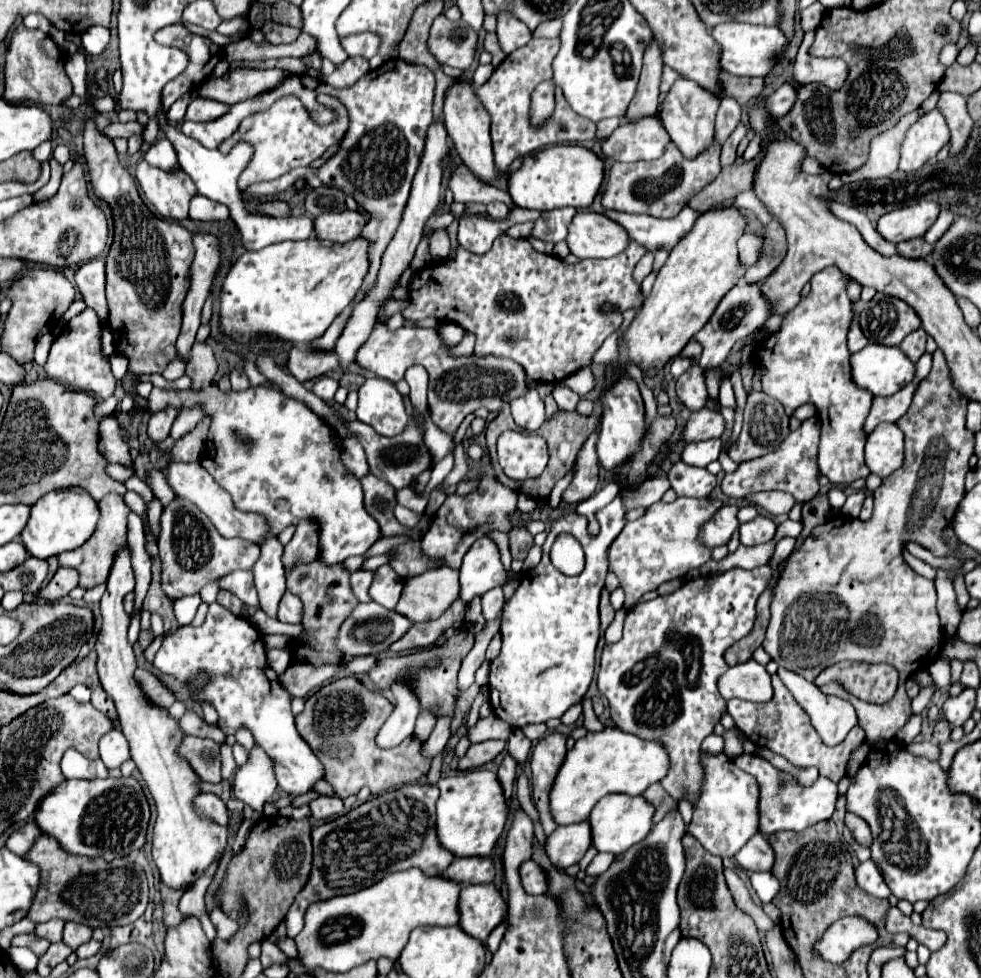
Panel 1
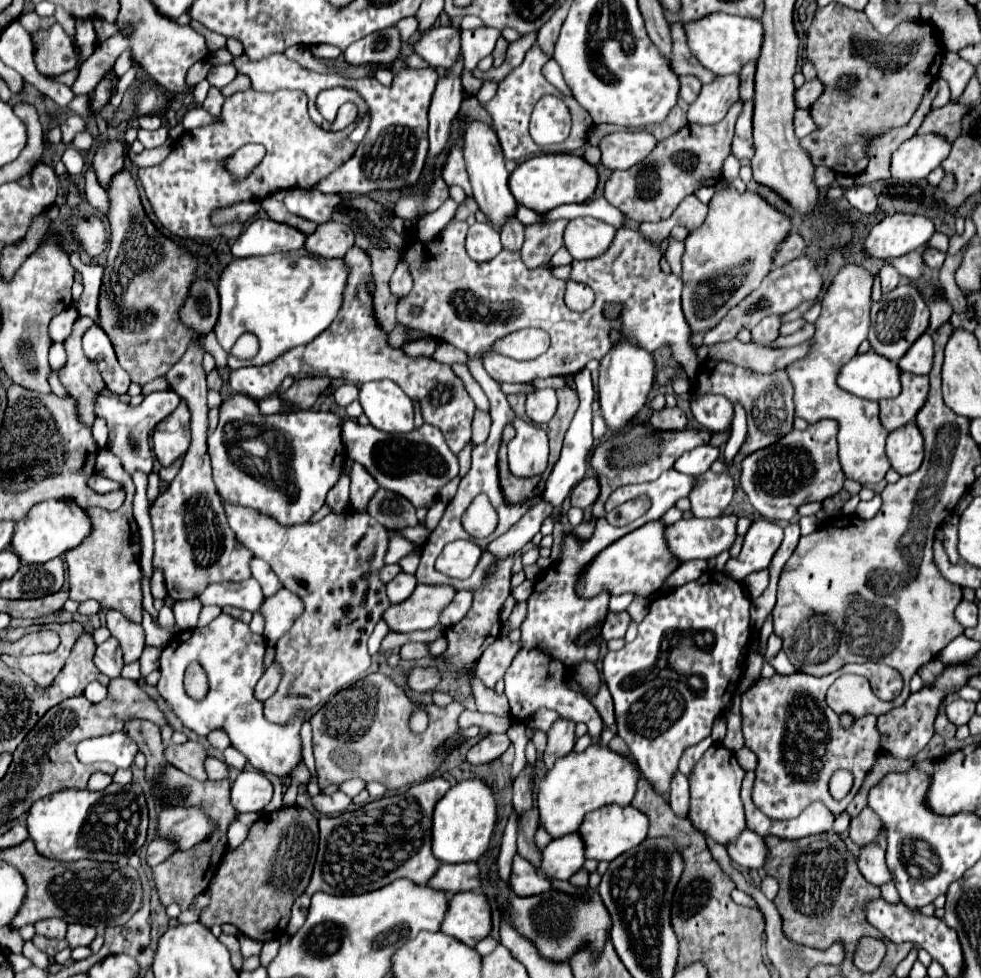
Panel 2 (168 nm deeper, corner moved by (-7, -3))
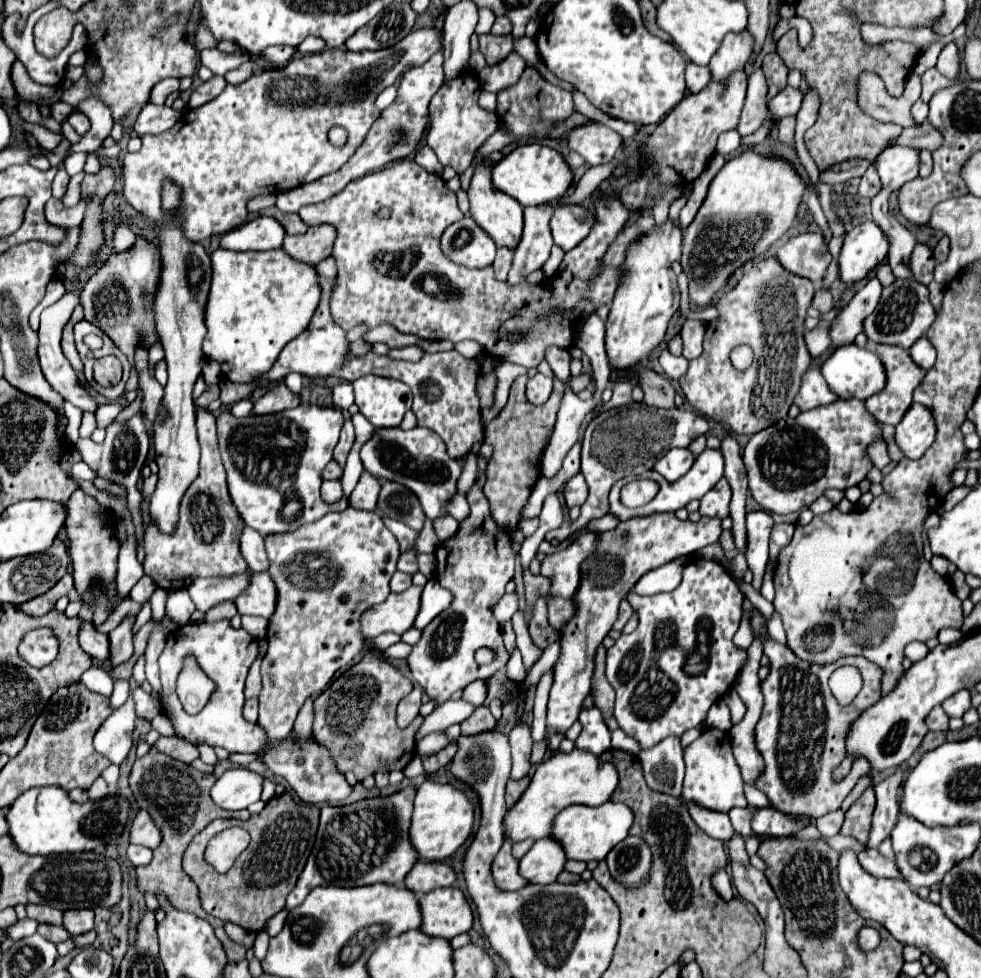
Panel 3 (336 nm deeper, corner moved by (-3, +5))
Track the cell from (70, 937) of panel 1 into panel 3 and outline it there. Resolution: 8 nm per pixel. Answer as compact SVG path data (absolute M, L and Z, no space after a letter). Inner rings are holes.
M75 909L63 913L63 927L71 935L83 935L93 929L93 911L91 909Z

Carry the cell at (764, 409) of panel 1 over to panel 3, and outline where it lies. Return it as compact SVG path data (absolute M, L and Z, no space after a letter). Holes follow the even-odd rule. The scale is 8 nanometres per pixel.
M775 257L759 261L739 281L739 285L733 291L725 293L717 301L721 319L711 321L707 325L707 339L701 357L689 361L689 371L679 379L687 403L695 411L709 415L711 419L723 419L723 425L737 435L755 435L767 429L769 425L781 421L783 417L787 417L787 411L793 405L793 397L799 391L801 375L809 367L809 359L811 359L803 341L803 331L805 331L803 321L805 321L805 311L813 299L813 291L815 289L811 281L785 273L785 269L777 265ZM737 345L749 345L755 351L755 361L747 371L737 371L729 361L729 353Z

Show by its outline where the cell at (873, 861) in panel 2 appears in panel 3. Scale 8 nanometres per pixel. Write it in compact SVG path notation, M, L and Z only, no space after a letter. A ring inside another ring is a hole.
M897 769L885 781L873 785L877 795L877 807L873 813L873 823L869 831L869 839L865 843L867 849L877 847L885 837L889 837L895 821L897 821L897 787L901 783L901 769Z

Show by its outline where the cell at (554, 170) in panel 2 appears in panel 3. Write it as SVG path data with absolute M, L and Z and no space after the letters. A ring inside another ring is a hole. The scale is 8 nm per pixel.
M529 143L513 149L509 155L505 155L495 167L493 167L493 185L517 199L523 207L527 205L543 205L547 201L553 201L561 197L573 183L573 169L565 161L565 157L543 145L543 143Z

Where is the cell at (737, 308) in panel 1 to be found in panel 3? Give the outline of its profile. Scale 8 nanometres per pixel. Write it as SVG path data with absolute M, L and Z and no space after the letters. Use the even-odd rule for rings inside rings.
M803 233L789 239L779 251L777 261L793 275L821 283L831 263L831 253L821 233Z

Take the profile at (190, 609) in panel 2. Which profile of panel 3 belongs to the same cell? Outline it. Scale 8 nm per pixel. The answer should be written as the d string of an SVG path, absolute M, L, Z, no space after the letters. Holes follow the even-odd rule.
M179 589L179 591L171 591L167 597L167 615L171 619L175 619L177 623L185 625L191 617L191 613L195 611L195 605L187 593L187 589Z

